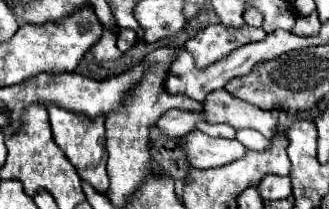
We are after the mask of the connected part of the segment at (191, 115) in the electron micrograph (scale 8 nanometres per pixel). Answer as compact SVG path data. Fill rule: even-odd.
M170 110L166 114L160 116L160 120L156 122L156 126L172 136L172 138L182 138L184 134L190 134L192 128L196 128L198 122L206 122L206 114L204 110L200 112L190 112L190 110Z

